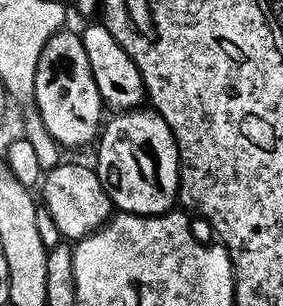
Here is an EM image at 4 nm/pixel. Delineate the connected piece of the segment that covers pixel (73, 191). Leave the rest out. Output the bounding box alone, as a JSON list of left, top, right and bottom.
[42,163,114,242]

